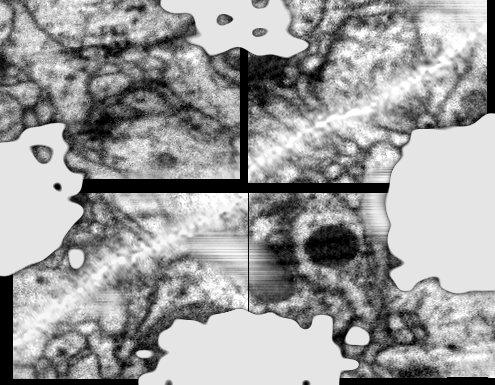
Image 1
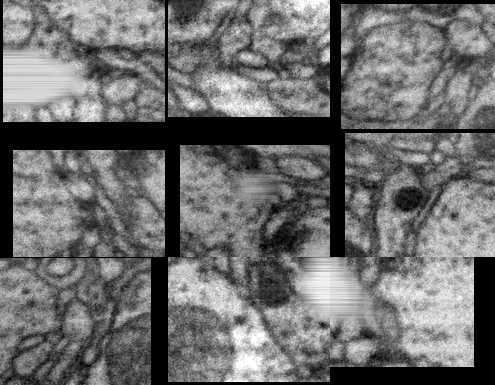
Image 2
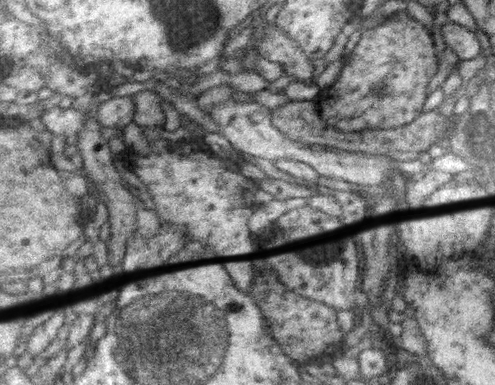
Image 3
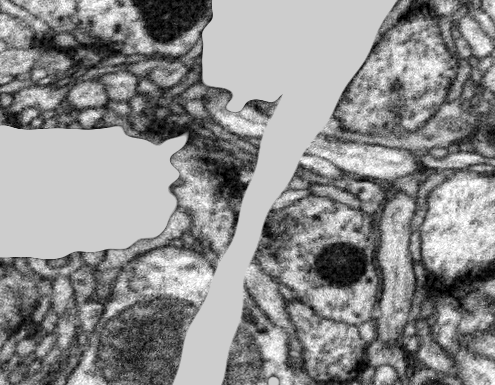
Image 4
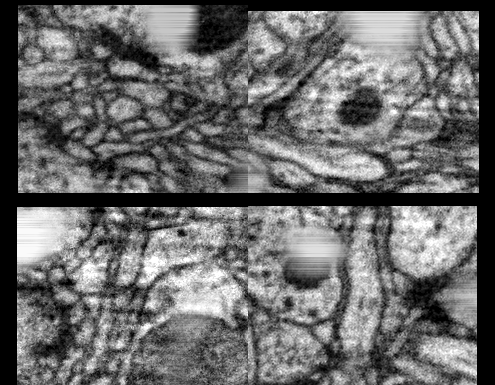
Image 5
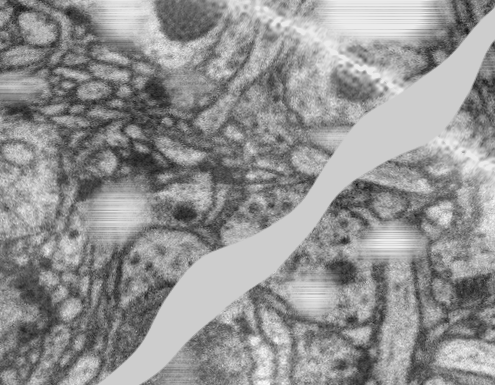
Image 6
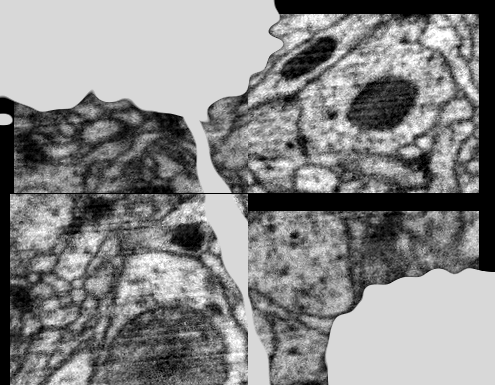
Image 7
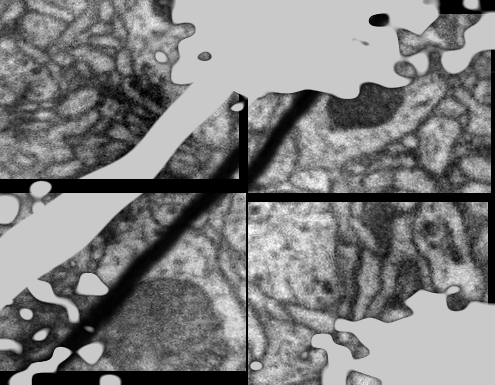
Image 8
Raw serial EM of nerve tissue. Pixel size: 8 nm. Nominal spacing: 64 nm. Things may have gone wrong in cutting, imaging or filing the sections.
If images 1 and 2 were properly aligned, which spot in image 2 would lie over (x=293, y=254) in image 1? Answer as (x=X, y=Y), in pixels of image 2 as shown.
(x=288, y=263)

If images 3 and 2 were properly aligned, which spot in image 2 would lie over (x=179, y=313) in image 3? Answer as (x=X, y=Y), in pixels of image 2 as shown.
(x=187, y=327)

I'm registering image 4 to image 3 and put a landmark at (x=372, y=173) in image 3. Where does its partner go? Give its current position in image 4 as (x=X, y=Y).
(x=387, y=165)

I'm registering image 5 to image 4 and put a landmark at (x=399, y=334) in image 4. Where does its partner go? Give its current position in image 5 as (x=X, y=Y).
(x=366, y=341)

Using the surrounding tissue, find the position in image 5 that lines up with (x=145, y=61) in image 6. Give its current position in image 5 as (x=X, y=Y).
(x=165, y=73)

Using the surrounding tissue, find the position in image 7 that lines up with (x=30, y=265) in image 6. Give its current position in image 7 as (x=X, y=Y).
(x=25, y=275)

